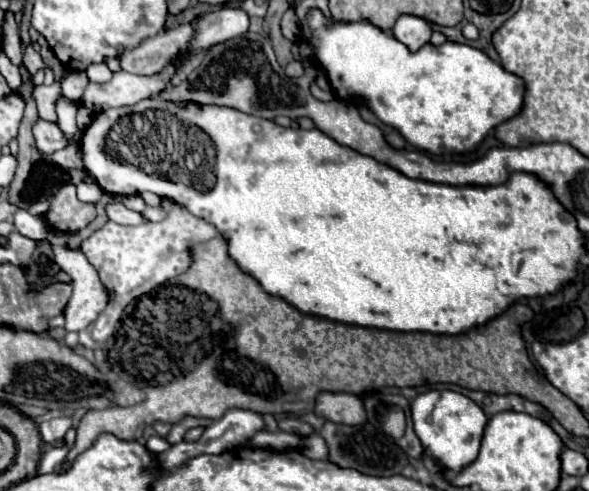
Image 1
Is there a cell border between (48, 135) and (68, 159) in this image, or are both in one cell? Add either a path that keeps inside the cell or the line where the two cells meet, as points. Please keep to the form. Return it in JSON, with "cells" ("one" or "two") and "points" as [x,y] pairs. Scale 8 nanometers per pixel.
{"cells":"two","points":[[48,158],[52,155],[52,152],[69,148]]}

